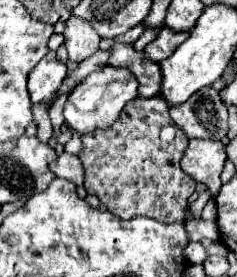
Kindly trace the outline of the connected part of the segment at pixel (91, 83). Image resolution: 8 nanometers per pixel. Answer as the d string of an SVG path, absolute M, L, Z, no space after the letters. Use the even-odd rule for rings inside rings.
M104 66L94 74L86 76L68 94L68 100L64 106L64 118L78 134L88 134L90 130L96 130L100 126L110 126L120 116L126 102L134 100L136 96L138 96L138 80L134 74L130 74L130 70Z

